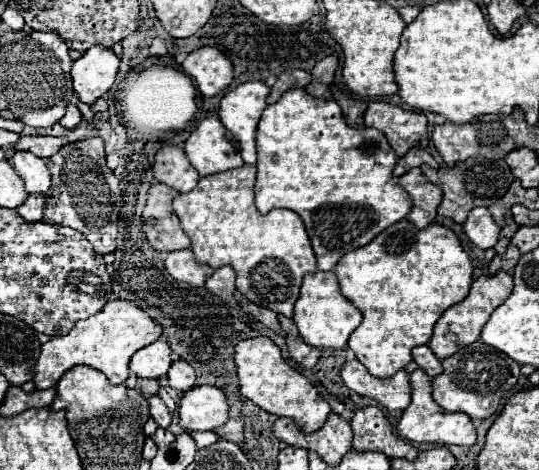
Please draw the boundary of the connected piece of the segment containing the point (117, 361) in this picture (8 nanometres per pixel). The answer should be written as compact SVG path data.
M110 300L102 312L76 322L66 336L54 336L42 346L40 360L34 366L34 382L36 386L54 388L66 370L70 370L76 364L86 364L104 372L112 384L122 384L130 374L128 362L134 356L134 352L156 342L160 334L162 328L136 304L128 300Z

